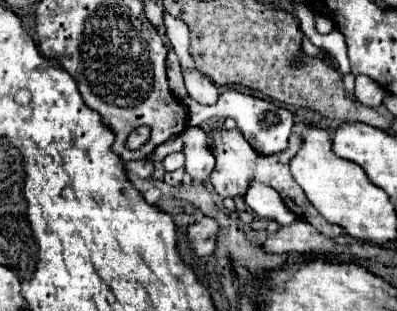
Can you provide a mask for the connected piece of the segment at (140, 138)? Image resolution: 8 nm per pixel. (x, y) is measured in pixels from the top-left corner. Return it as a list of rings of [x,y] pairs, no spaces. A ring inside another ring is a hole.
[[[137,128],[129,138],[127,138],[127,148],[131,148],[131,150],[135,150],[135,148],[139,148],[141,144],[145,144],[147,142],[147,138],[149,138],[149,128]]]

